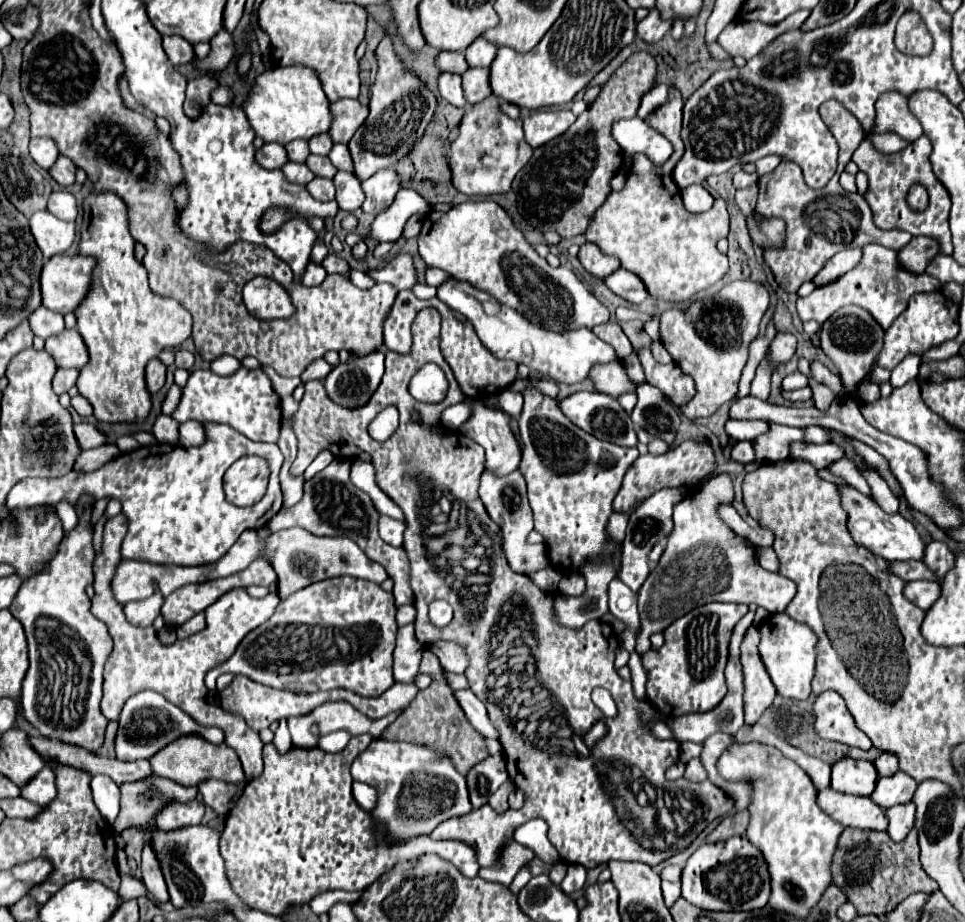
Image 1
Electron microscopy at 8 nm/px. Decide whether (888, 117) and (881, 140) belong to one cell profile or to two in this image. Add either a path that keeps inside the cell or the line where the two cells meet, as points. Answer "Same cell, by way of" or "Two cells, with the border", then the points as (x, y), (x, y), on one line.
Two cells, with the border (872, 136), (878, 134), (893, 133), (900, 136), (900, 138), (909, 140), (911, 143)

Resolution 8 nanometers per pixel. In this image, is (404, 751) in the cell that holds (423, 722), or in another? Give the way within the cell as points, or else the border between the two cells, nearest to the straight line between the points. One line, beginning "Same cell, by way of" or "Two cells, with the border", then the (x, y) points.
Two cells, with the border (380, 737), (386, 740), (413, 742), (435, 747), (436, 750), (450, 756), (456, 770), (459, 770), (460, 774), (466, 777)

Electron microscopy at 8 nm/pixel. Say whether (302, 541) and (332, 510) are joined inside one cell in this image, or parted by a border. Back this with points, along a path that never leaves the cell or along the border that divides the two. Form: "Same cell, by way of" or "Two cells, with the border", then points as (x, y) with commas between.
Two cells, with the border (274, 534), (280, 530), (300, 527), (317, 537), (350, 538), (350, 540), (358, 543), (358, 546), (366, 553), (370, 560), (379, 562), (386, 570)

